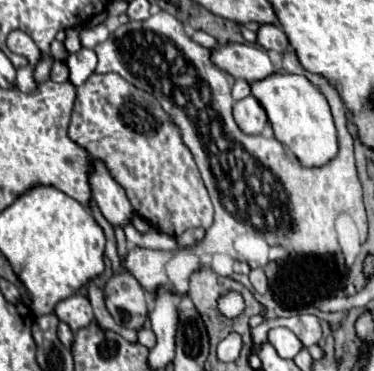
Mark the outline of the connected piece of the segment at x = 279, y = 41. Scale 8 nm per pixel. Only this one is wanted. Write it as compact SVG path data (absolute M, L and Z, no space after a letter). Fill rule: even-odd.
M260 25L258 29L258 45L266 51L278 51L284 53L288 49L288 37L278 25Z

